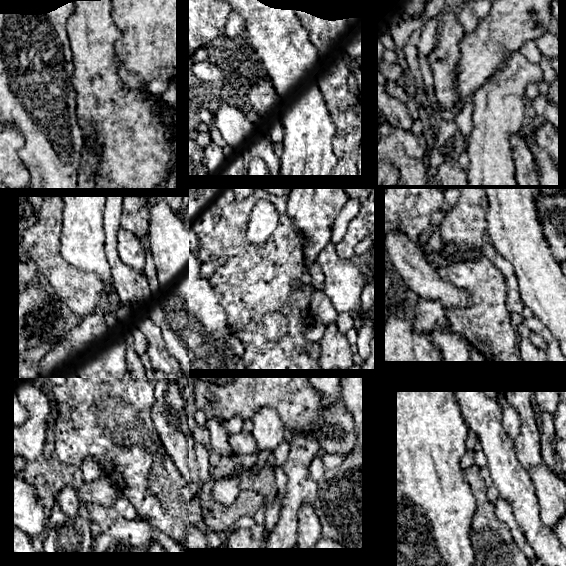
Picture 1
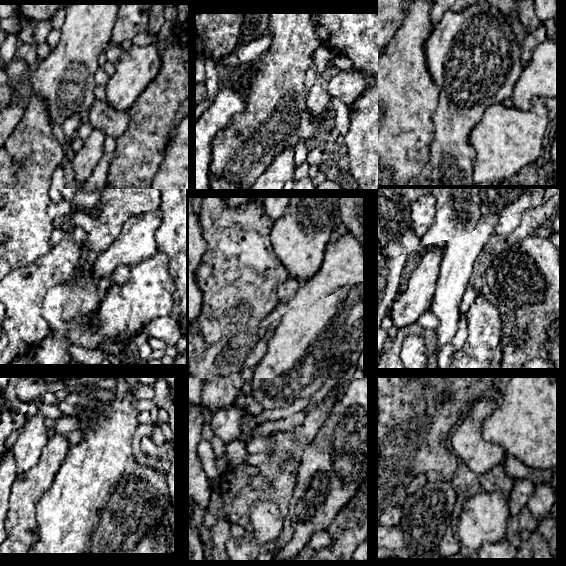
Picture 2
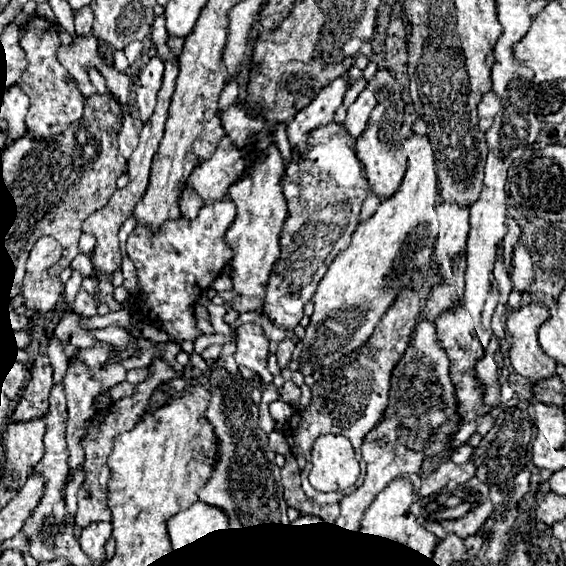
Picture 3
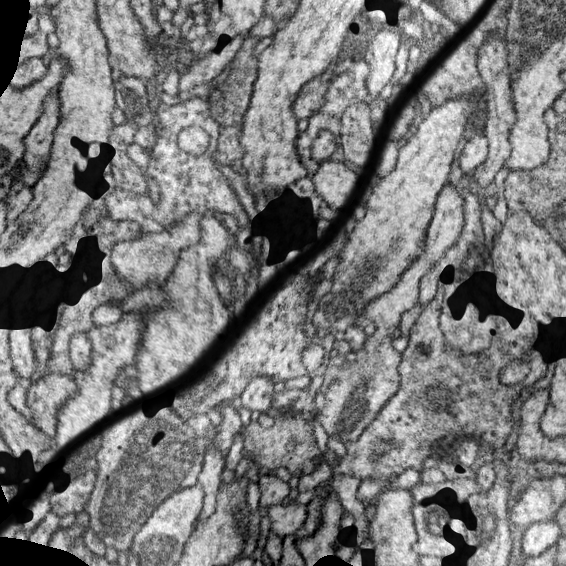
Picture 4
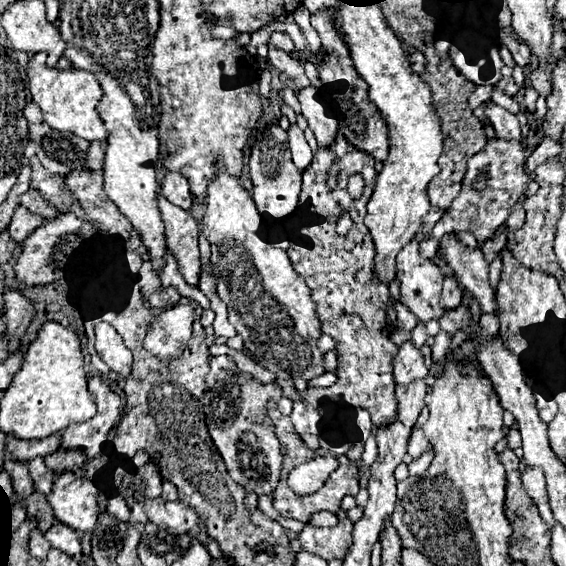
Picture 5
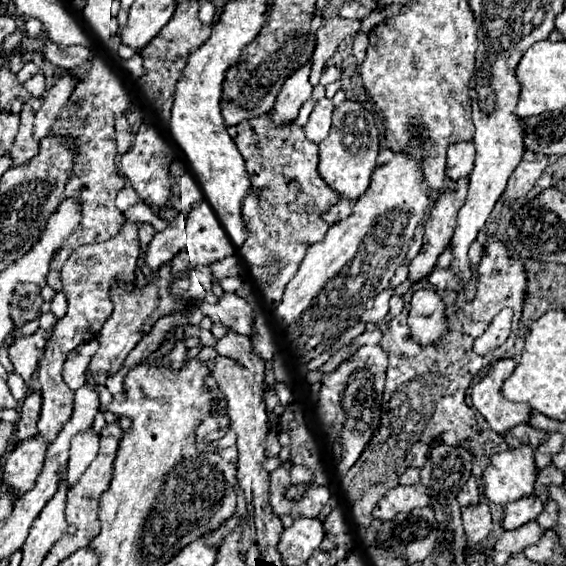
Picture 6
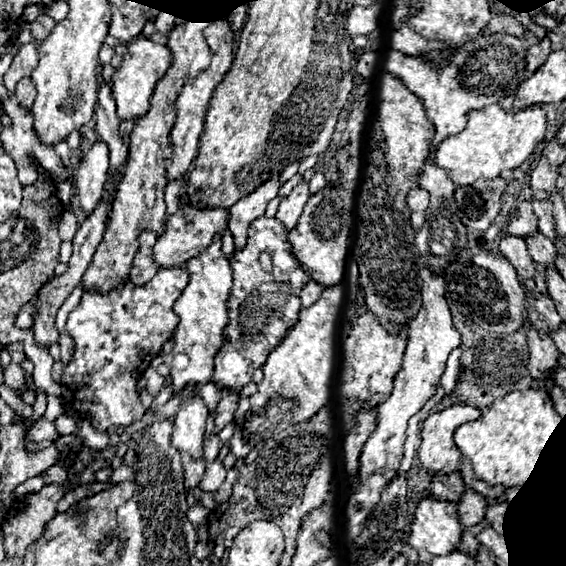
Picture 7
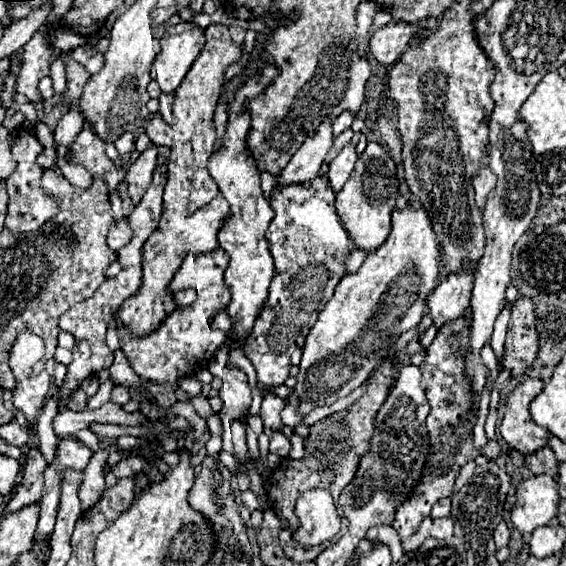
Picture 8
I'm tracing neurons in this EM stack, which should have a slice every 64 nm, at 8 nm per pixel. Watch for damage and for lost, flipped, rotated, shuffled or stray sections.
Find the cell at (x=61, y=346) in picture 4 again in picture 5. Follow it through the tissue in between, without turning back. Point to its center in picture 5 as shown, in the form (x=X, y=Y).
(x=531, y=315)

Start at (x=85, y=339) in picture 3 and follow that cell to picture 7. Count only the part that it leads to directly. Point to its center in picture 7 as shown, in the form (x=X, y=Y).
(x=5, y=414)

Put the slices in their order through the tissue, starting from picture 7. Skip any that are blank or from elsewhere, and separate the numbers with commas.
7, 3, 8, 2, 6, 5, 1, 4

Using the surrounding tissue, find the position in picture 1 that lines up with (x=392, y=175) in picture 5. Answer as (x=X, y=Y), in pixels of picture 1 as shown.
(x=292, y=163)

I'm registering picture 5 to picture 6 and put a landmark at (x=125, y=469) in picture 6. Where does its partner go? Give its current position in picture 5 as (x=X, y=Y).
(x=494, y=493)

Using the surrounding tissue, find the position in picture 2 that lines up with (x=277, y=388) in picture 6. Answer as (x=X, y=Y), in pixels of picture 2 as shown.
(x=217, y=450)

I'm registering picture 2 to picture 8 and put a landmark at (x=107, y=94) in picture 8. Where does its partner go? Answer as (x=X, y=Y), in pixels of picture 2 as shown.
(x=52, y=83)

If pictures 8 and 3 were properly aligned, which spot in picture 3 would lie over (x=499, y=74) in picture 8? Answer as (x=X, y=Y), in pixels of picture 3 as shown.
(x=504, y=3)

